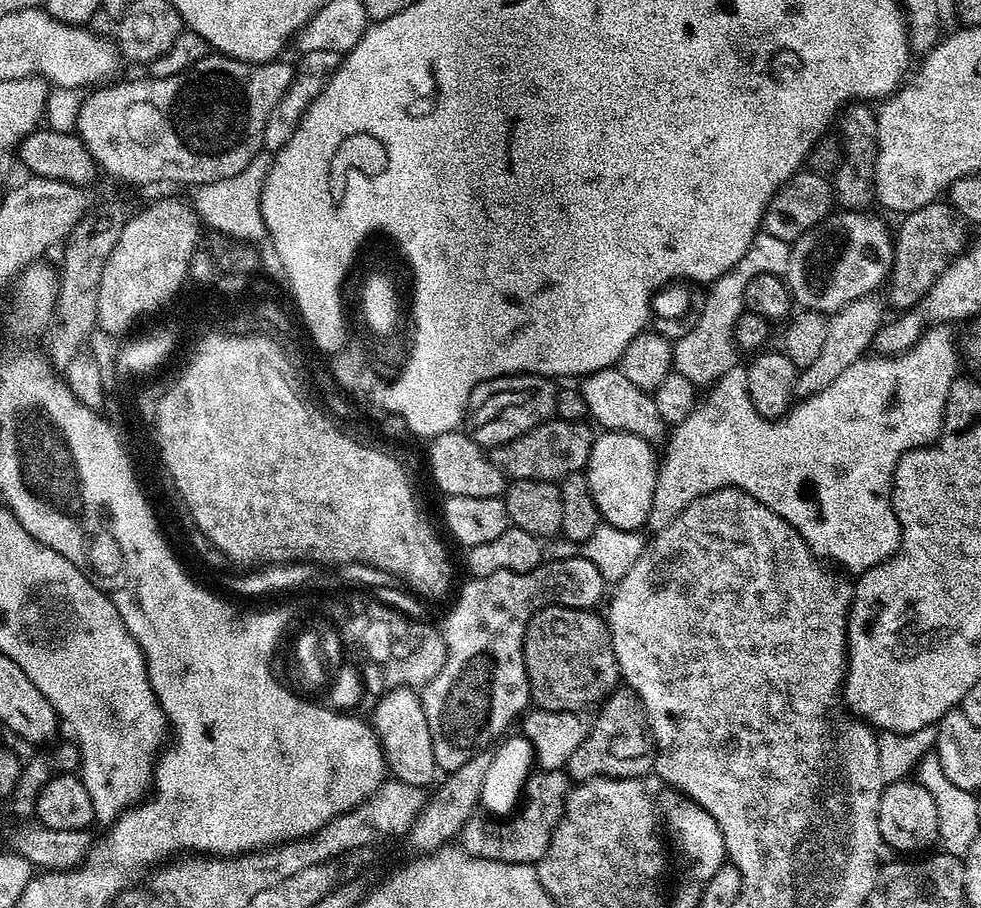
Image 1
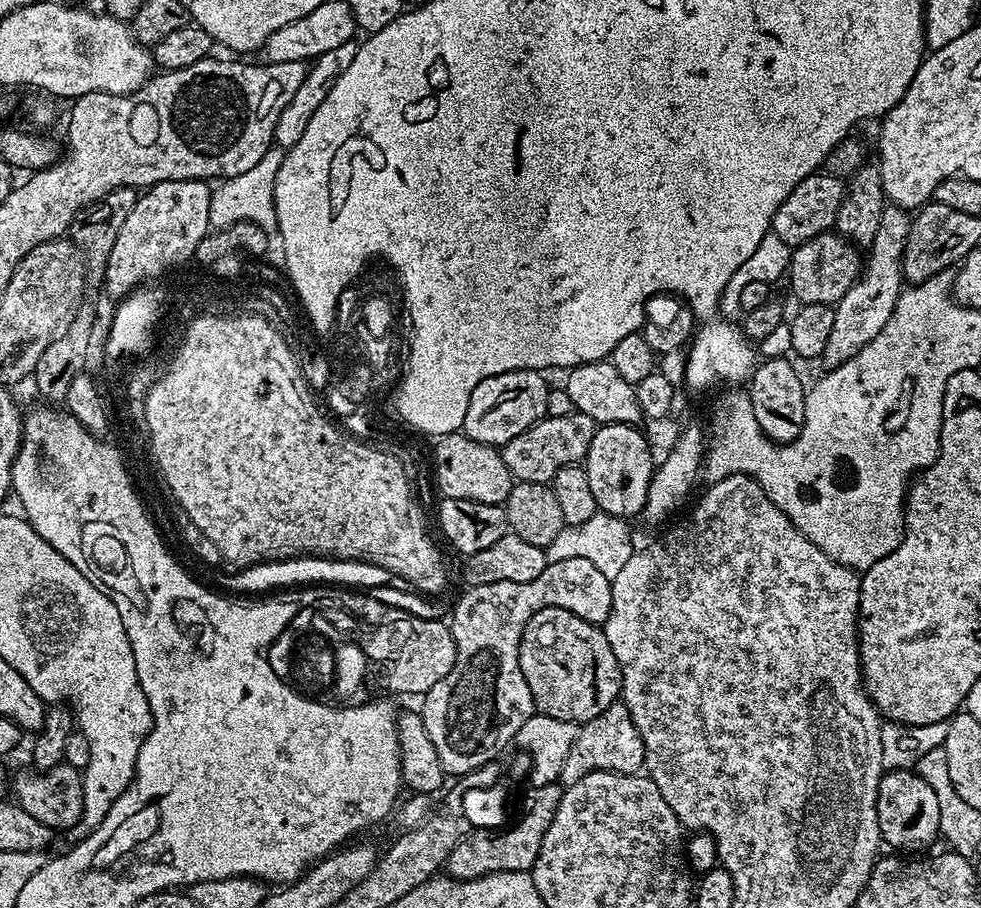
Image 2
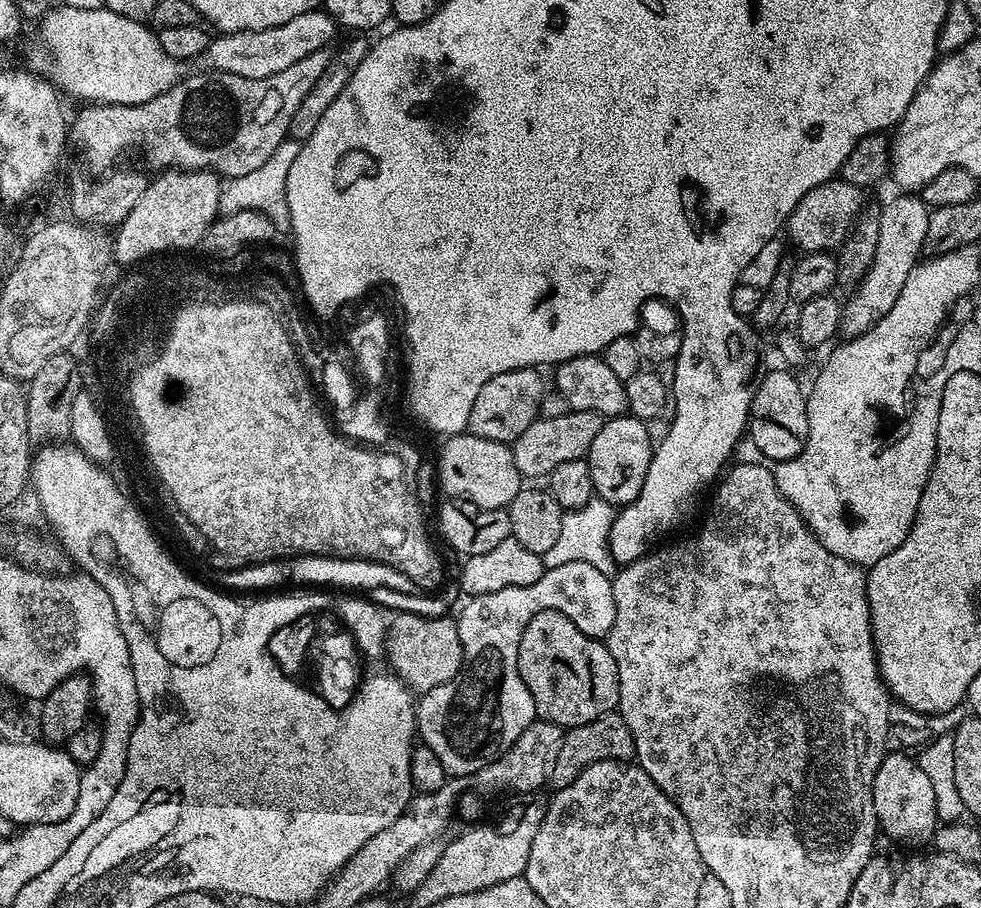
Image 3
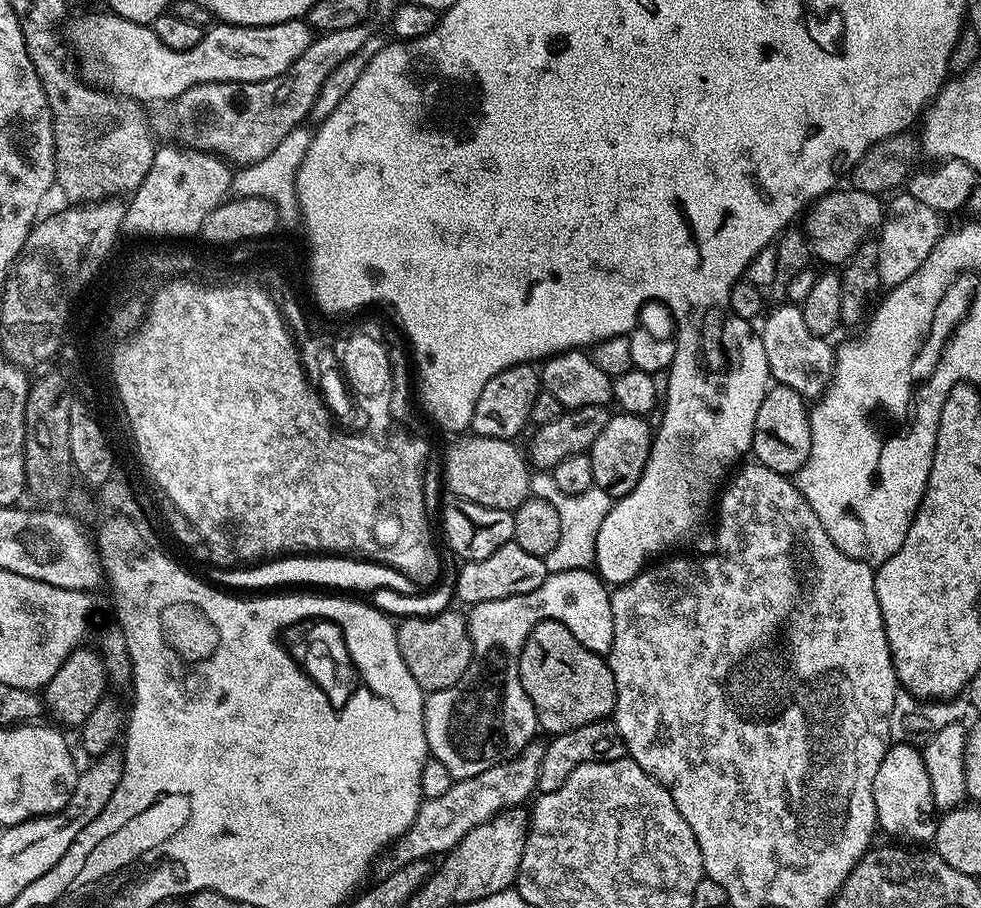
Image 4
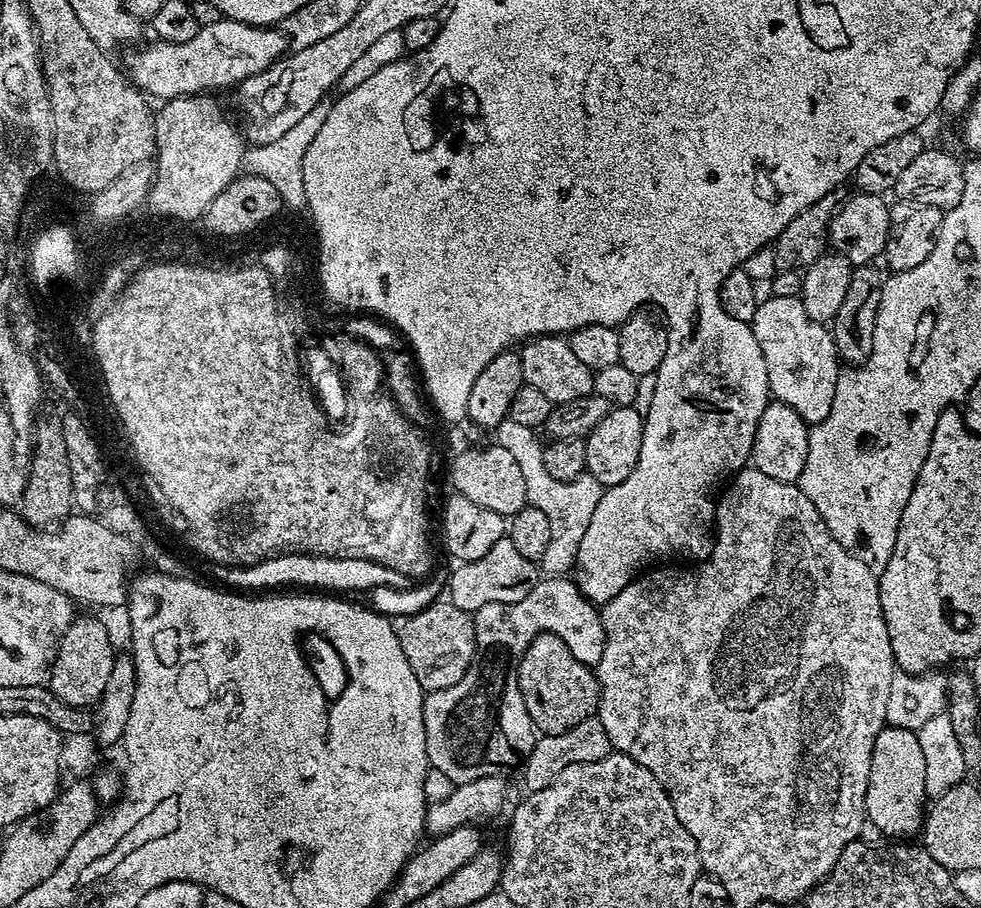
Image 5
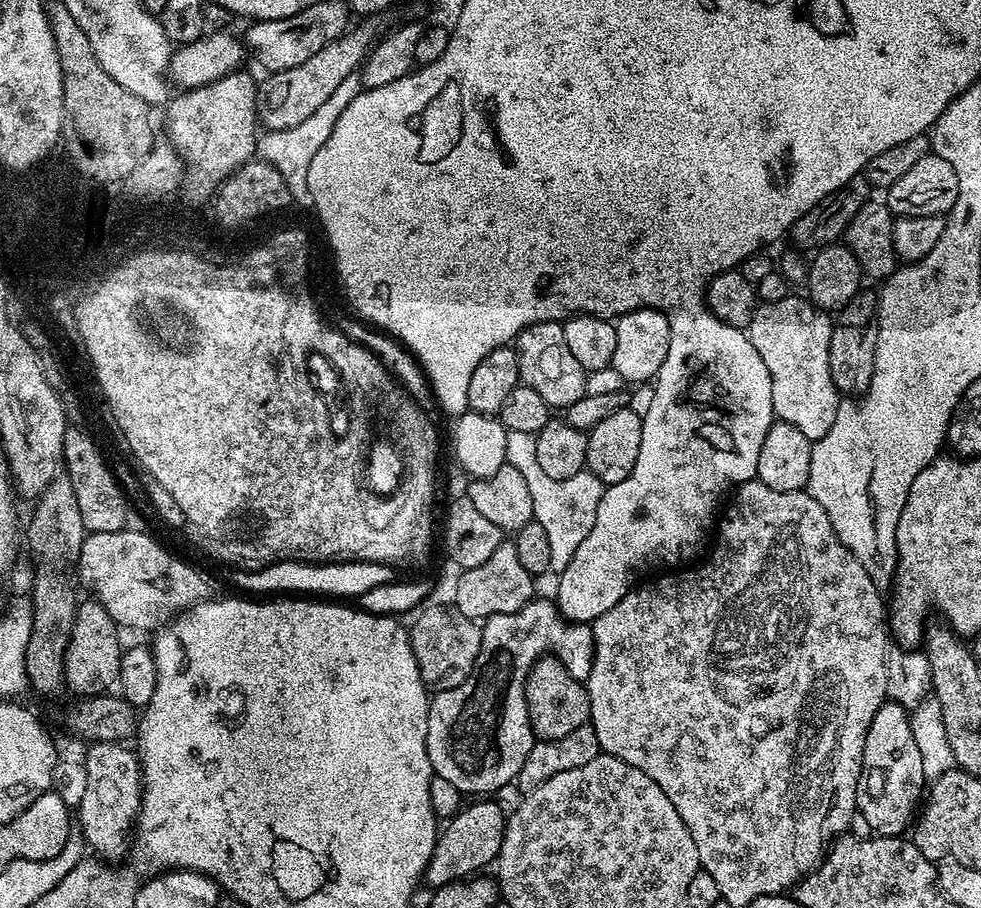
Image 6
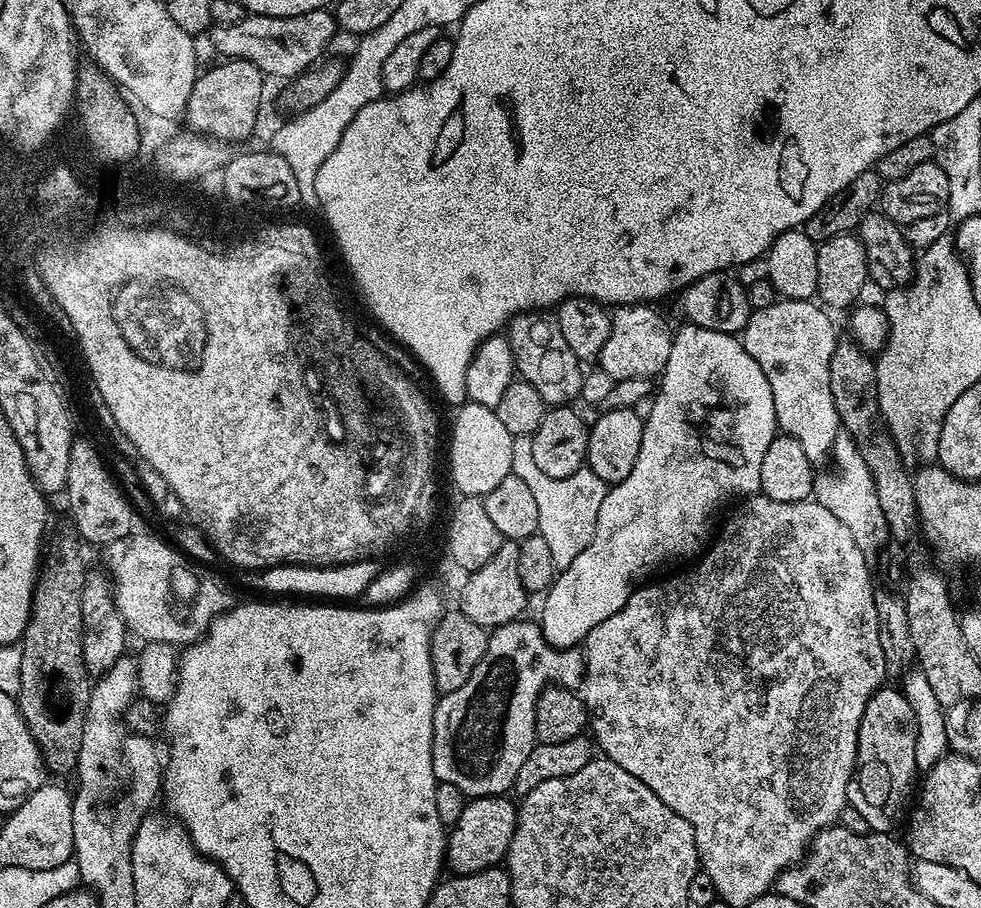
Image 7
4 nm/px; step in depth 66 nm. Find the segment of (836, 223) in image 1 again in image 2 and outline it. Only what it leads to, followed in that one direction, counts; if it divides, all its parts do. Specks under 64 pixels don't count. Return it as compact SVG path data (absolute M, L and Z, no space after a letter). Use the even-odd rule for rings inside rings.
M829 230L810 238L810 242L799 244L797 248L792 249L792 263L788 265L786 273L787 283L792 283L792 292L797 296L801 305L805 304L826 304L834 306L860 279L862 275L862 256L860 260L861 249L852 241L847 240L835 230Z

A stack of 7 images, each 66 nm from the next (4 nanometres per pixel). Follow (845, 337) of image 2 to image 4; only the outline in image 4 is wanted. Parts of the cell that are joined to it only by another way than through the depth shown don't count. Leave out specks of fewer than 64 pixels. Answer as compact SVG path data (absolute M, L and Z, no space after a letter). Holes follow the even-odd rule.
M895 196L891 197L892 201L887 201L886 215L880 223L875 241L878 246L878 278L885 289L906 282L906 278L910 278L910 274L914 274L914 270L926 262L930 250L934 250L942 235L941 213L930 210L930 206L918 202L918 198L913 196Z

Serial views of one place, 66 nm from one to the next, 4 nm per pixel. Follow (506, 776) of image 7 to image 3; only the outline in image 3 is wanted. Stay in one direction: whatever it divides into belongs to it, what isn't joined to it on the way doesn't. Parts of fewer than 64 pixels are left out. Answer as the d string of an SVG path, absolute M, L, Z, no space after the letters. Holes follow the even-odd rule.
M569 562L564 566L545 568L542 578L538 578L538 582L530 582L530 586L506 586L506 590L494 590L494 594L478 594L465 599L463 604L464 609L458 615L456 625L464 651L464 666L450 682L423 693L416 704L419 739L423 747L438 754L438 762L442 762L452 778L472 776L482 770L482 766L497 760L537 719L534 698L530 698L530 690L526 690L526 682L522 682L522 674L518 670L518 642L522 642L522 630L526 630L534 614L546 610L561 612L571 618L582 634L597 638L607 637L616 617L610 576L588 562Z

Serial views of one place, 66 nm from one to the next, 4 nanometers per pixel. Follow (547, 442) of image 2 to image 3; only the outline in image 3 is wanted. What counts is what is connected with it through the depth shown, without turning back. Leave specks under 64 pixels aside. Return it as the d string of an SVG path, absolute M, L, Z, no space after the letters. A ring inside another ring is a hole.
M569 410L566 414L558 418L546 418L540 416L518 438L511 441L510 447L514 454L514 466L518 466L521 477L536 482L539 478L546 478L554 470L554 466L562 466L562 462L574 462L575 460L585 459L594 443L594 438L598 430L602 430L605 417L599 416L597 412L590 410Z

